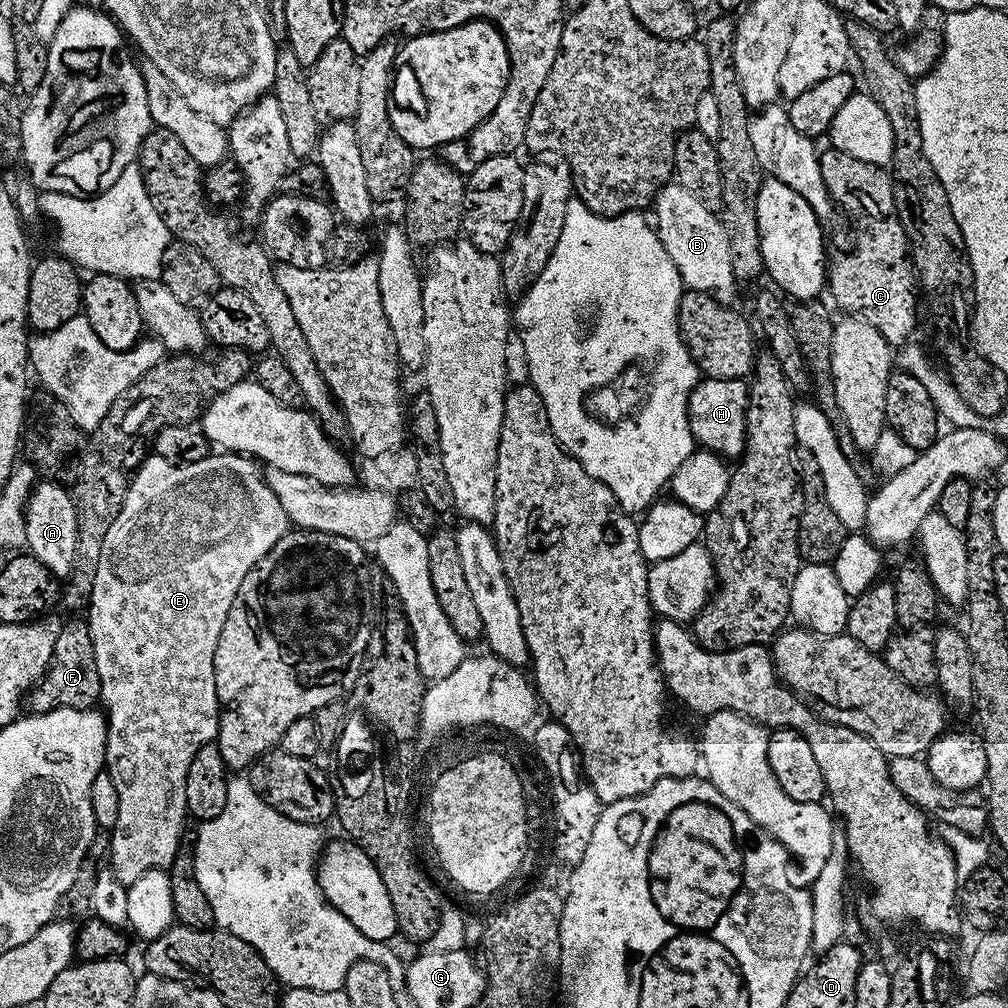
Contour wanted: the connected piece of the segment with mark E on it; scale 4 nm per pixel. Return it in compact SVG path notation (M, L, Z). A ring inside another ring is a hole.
M227 450L219 454L221 456L209 454L202 458L202 462L193 464L171 464L155 454L145 458L128 485L128 493L122 502L122 510L118 510L118 518L114 518L110 530L106 530L106 542L102 542L102 558L98 558L90 603L86 608L86 623L94 642L94 660L98 662L100 700L108 722L104 762L110 778L114 778L114 787L118 789L118 822L110 832L110 867L118 882L125 886L138 882L138 878L142 878L142 874L150 870L167 869L176 853L181 851L180 835L184 832L184 820L188 816L186 770L190 762L194 762L197 750L203 744L213 743L217 739L216 735L219 737L222 732L222 705L218 691L218 673L214 670L214 650L218 646L226 614L230 614L230 606L234 602L234 594L238 594L238 586L242 586L242 578L246 578L255 564L290 530L286 510L282 510L282 502L278 502L274 490L270 490L270 486L264 481L261 465L244 454Z

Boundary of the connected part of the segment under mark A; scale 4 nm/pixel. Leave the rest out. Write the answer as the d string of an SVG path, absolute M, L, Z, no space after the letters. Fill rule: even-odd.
M55 482L37 483L25 511L27 551L39 560L57 578L71 577L76 567L78 550L78 514L74 510L71 491L63 484Z

